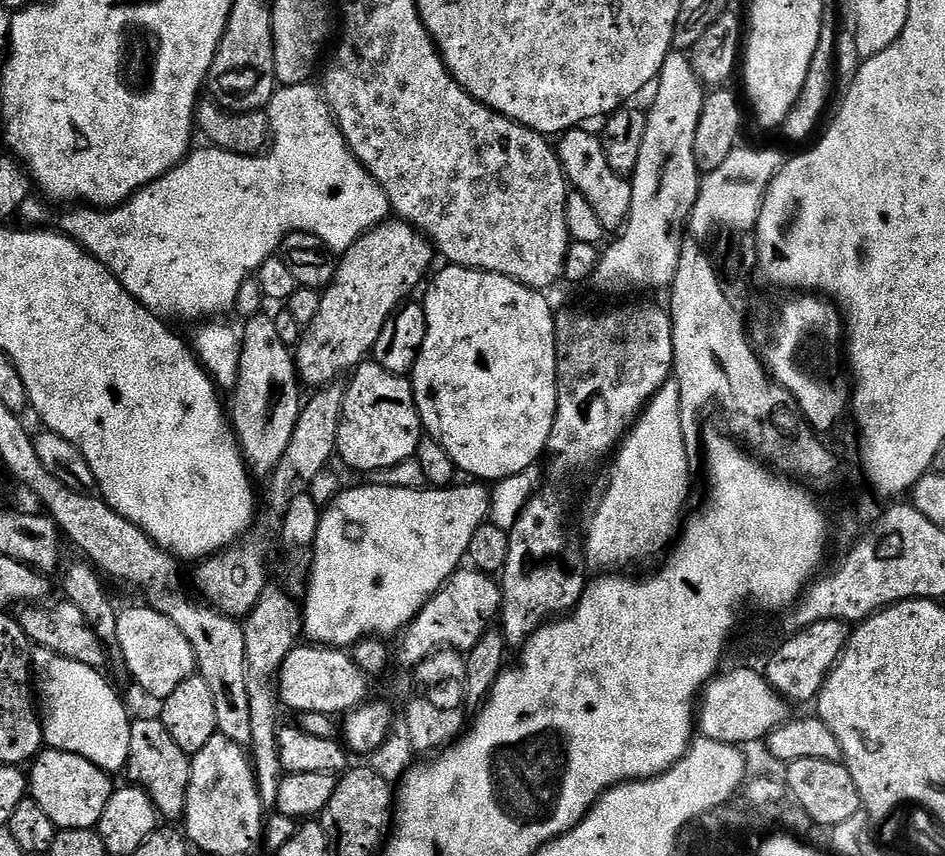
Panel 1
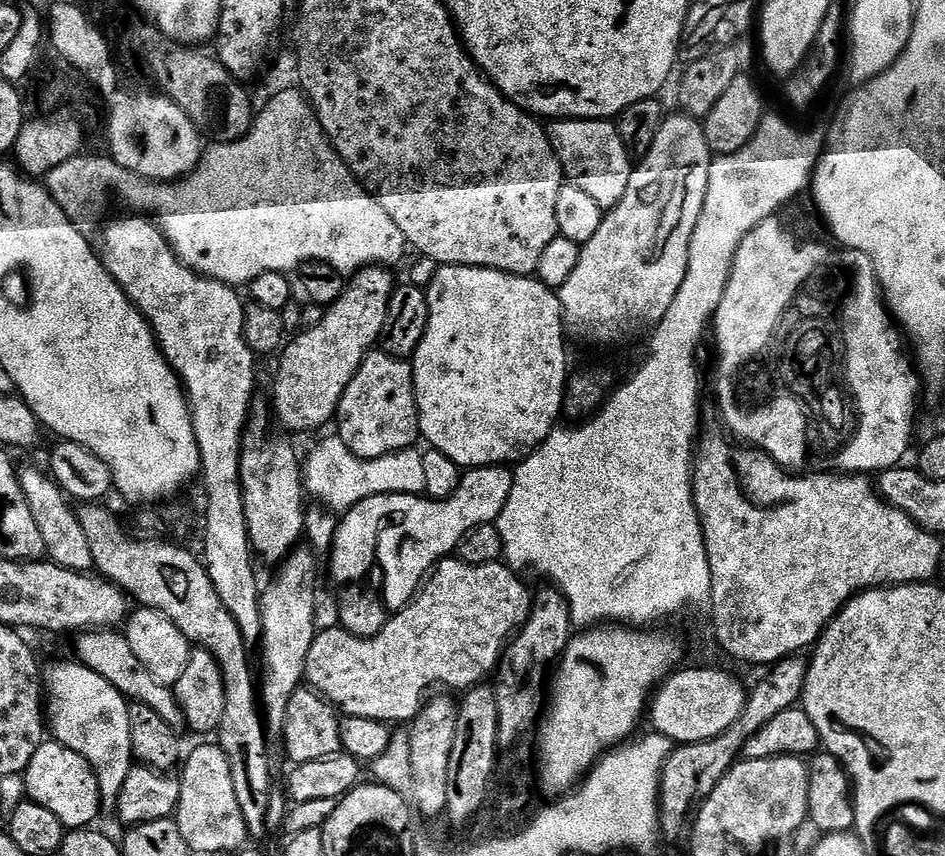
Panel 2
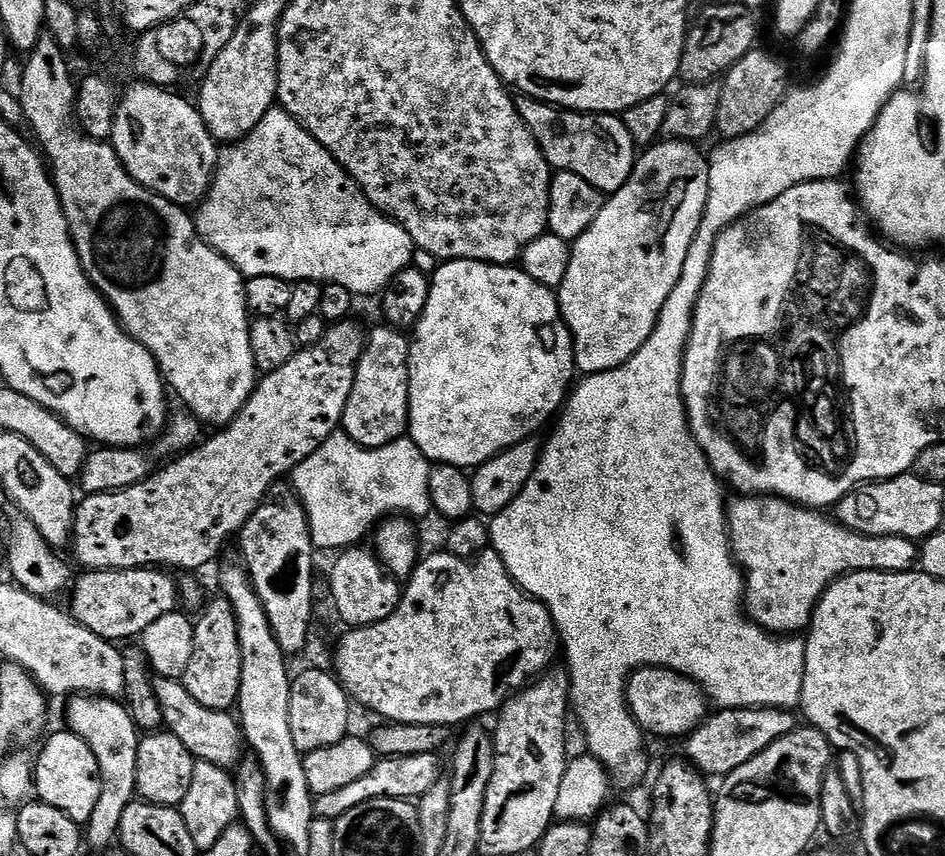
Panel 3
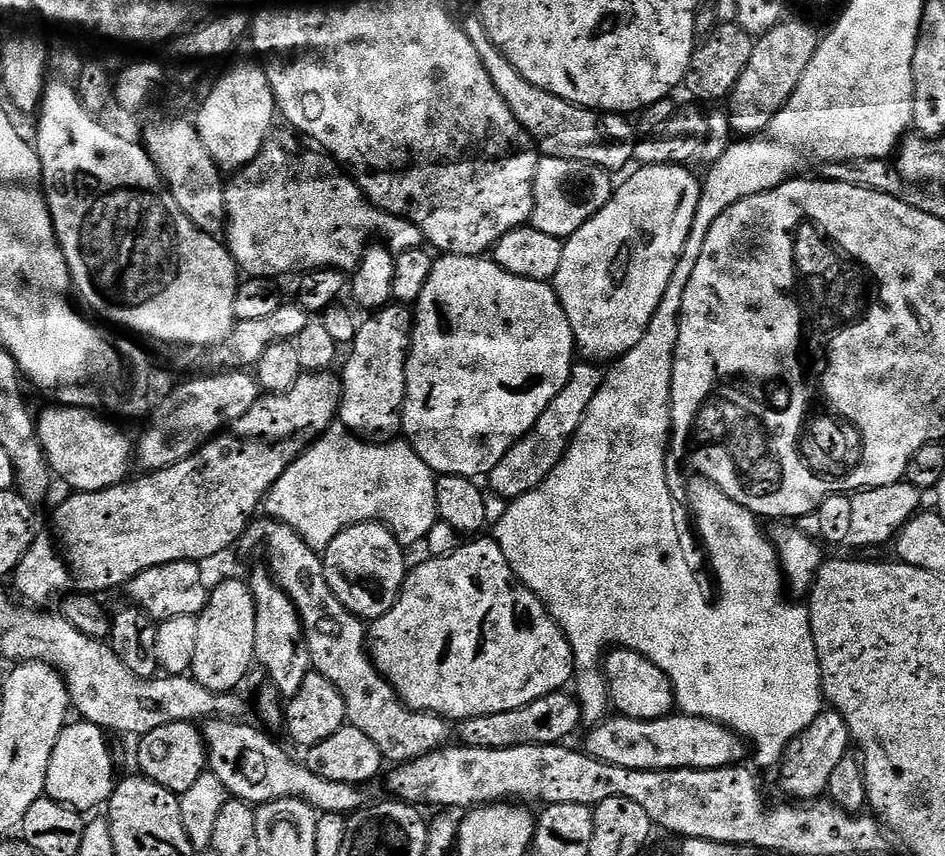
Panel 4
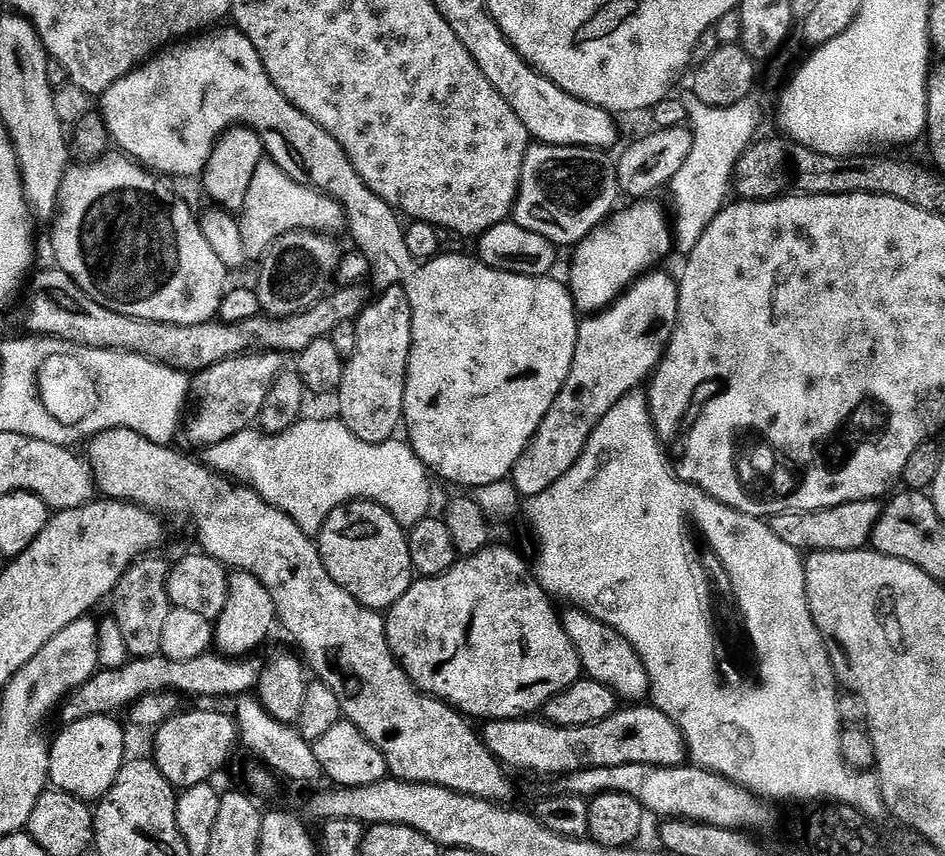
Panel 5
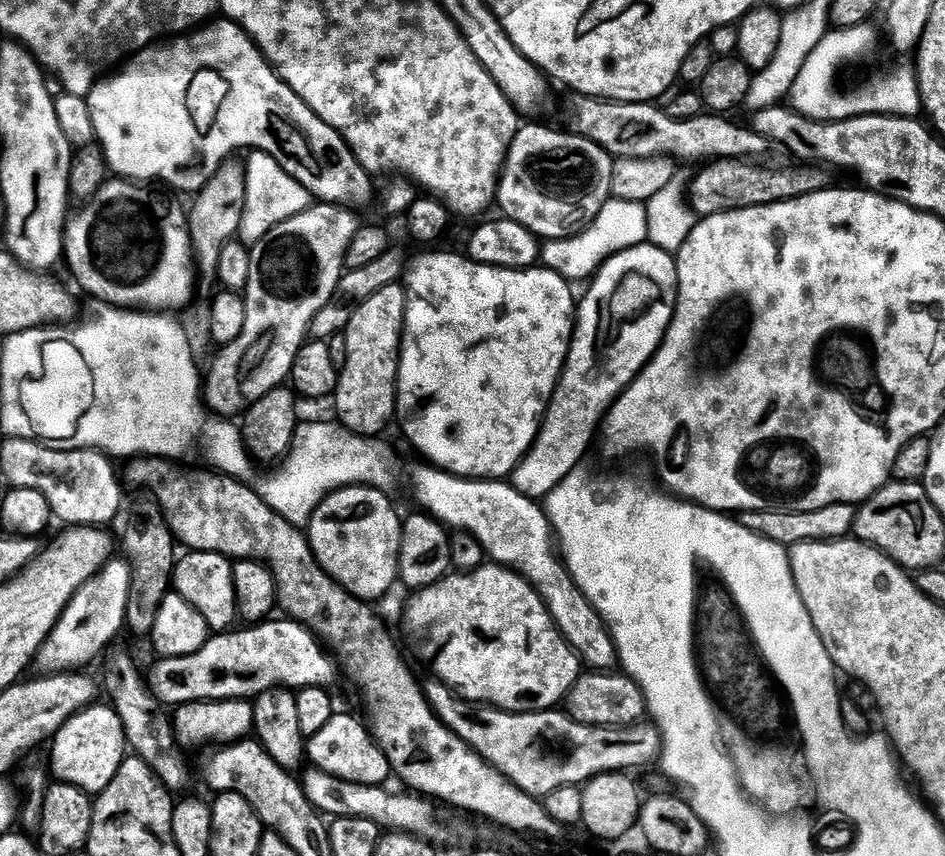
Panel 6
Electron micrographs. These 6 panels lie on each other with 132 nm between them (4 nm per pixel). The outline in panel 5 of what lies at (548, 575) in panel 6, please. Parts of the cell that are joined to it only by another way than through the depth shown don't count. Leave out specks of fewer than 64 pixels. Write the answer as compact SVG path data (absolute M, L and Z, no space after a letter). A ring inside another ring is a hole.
M579 610L565 611L562 619L570 642L574 642L574 650L578 650L580 666L587 679L602 682L602 686L606 686L624 702L644 702L649 699L652 687L646 666L642 666L642 658L638 658L634 646L630 646L630 642L622 638L618 630Z

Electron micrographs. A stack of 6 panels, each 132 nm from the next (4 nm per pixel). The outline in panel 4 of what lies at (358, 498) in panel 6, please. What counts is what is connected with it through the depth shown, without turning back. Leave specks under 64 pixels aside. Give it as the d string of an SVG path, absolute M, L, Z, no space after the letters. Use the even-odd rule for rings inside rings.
M355 524L343 528L322 553L326 582L330 582L334 598L338 598L346 610L365 622L377 620L396 605L404 588L404 578L410 571L404 555L405 549L385 524Z

